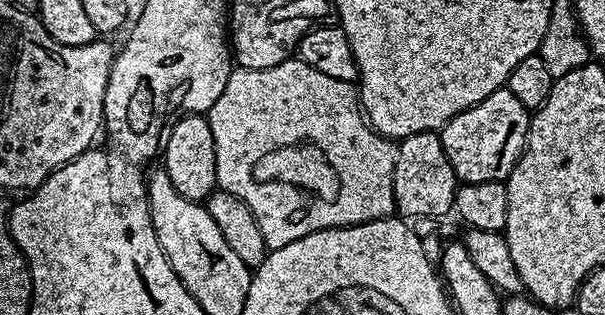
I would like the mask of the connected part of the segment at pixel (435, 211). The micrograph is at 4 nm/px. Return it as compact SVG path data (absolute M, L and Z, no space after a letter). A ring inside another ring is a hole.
M428 130L400 139L393 169L393 204L406 219L441 218L453 210L459 179L443 152L440 133Z

